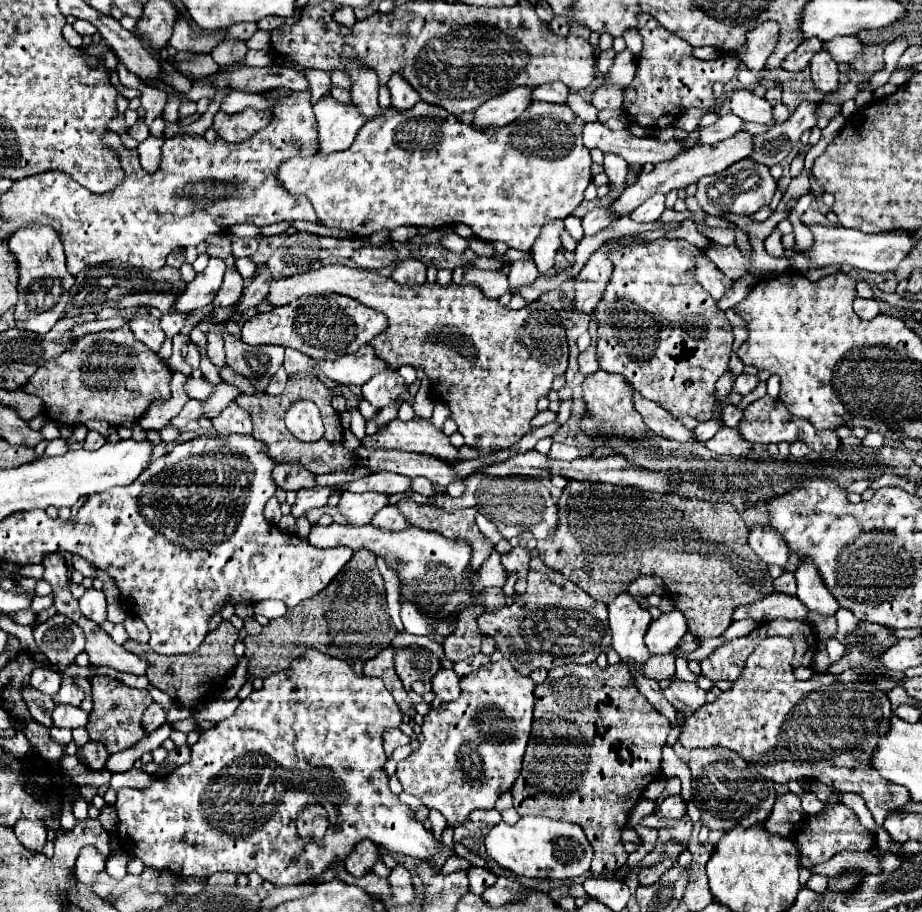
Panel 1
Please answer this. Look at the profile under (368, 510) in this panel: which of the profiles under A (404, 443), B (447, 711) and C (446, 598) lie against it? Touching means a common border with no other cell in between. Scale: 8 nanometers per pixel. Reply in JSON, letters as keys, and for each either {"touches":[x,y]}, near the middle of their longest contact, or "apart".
{"A":"apart","B":"apart","C":{"touches":[359,524]}}

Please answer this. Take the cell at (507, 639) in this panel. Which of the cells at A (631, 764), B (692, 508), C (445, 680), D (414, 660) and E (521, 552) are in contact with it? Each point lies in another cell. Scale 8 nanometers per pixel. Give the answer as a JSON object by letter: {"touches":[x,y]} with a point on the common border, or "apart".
{"A":{"touches":[570,663]},"B":{"touches":[571,581]},"C":"apart","D":"apart","E":{"touches":[528,567]}}

